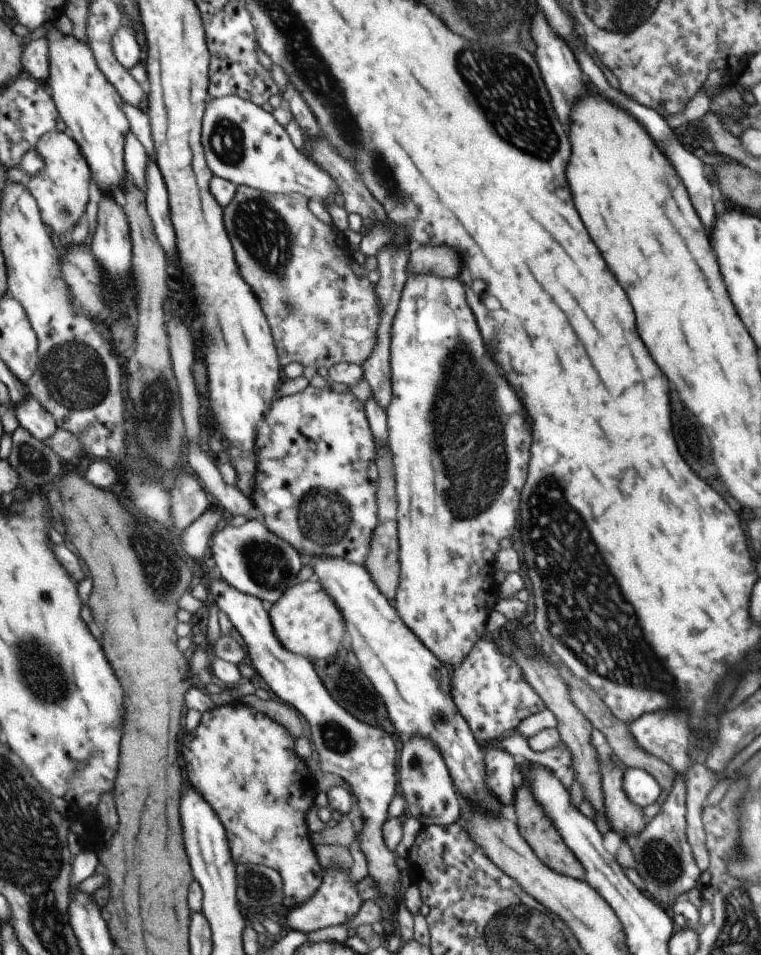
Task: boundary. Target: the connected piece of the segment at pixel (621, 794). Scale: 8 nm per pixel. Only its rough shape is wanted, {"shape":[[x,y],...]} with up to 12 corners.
{"shape":[[601,755],[601,794],[610,835],[639,834],[647,823],[629,800],[623,770]]}

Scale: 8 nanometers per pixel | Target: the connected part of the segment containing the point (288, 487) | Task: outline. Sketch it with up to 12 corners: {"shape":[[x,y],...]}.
{"shape":[[309,385],[257,432],[255,516],[364,566],[377,524],[364,403]]}

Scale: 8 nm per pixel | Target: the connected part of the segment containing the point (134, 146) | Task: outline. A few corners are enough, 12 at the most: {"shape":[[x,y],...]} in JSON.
{"shape":[[132,129],[125,162],[131,182],[147,190],[149,155]]}

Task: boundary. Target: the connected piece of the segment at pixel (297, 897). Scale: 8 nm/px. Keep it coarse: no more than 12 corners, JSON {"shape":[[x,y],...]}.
{"shape":[[241,700],[183,740],[236,864],[290,912],[325,876],[295,734]]}

